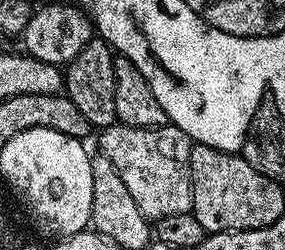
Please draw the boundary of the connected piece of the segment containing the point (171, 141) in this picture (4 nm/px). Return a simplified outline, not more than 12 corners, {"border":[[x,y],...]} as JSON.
{"border":[[113,124],[99,149],[149,220],[192,209],[193,141]]}

